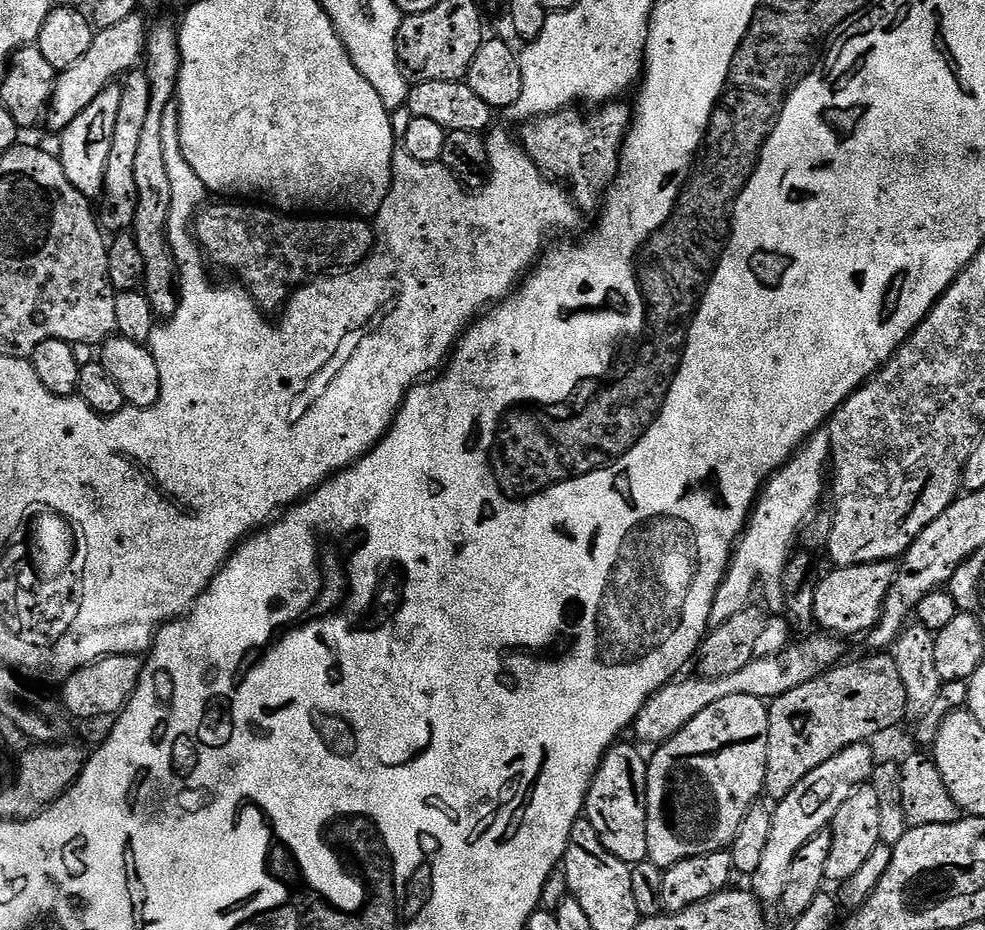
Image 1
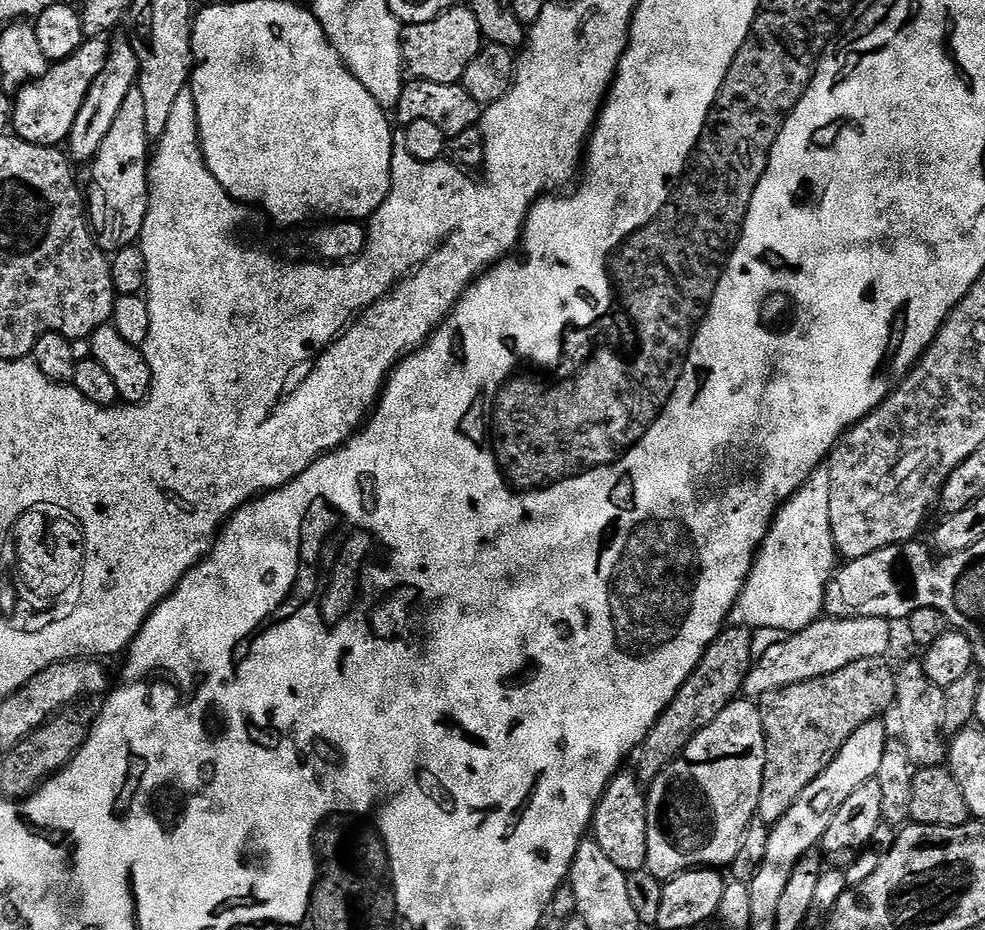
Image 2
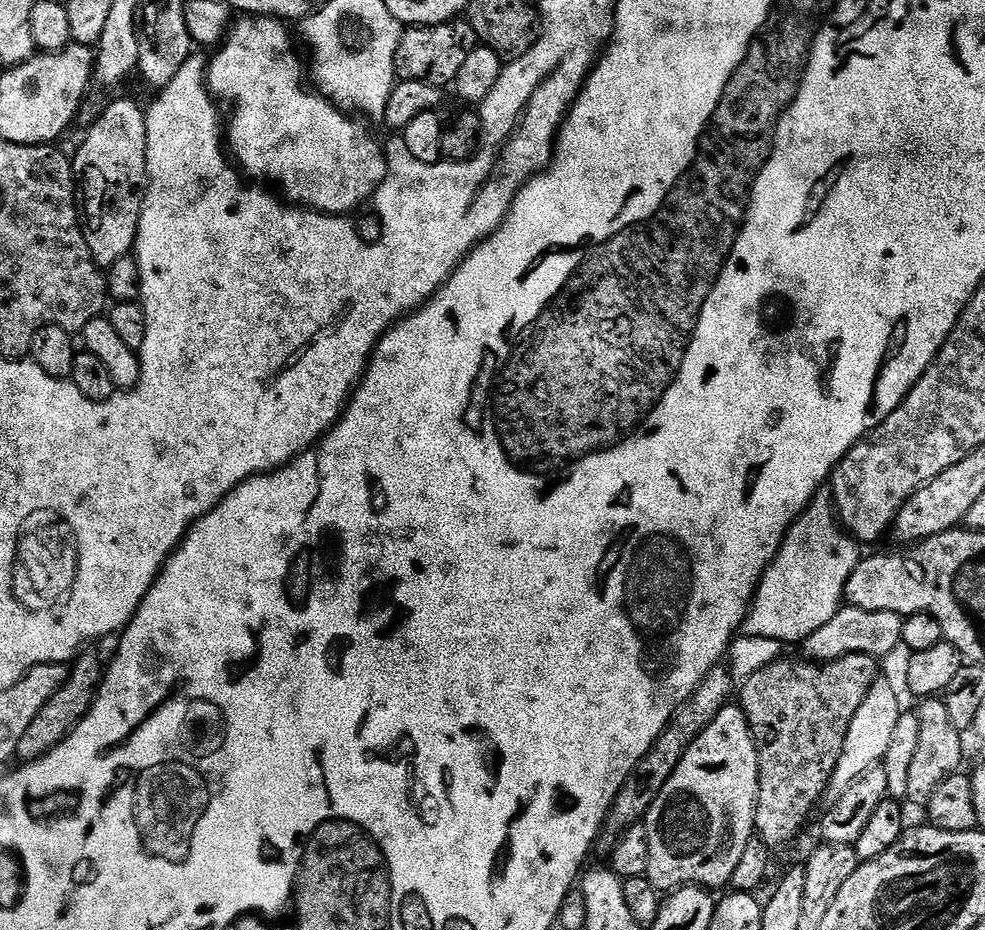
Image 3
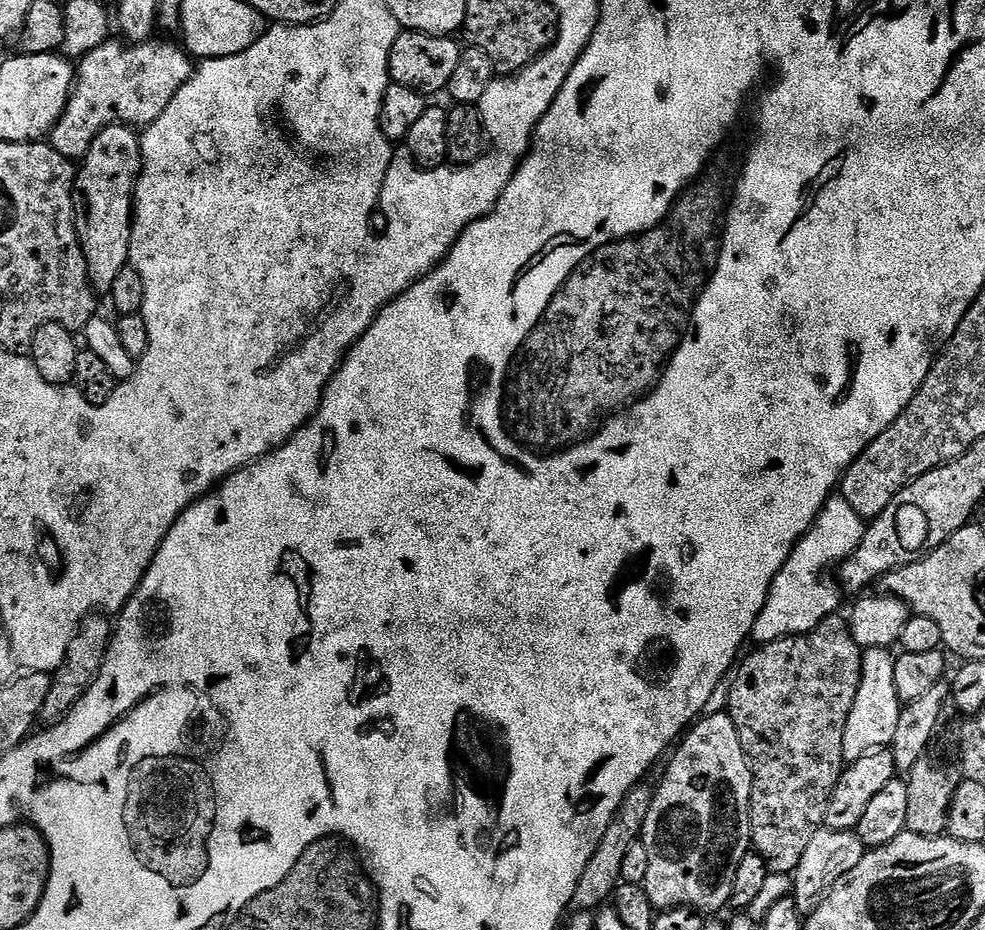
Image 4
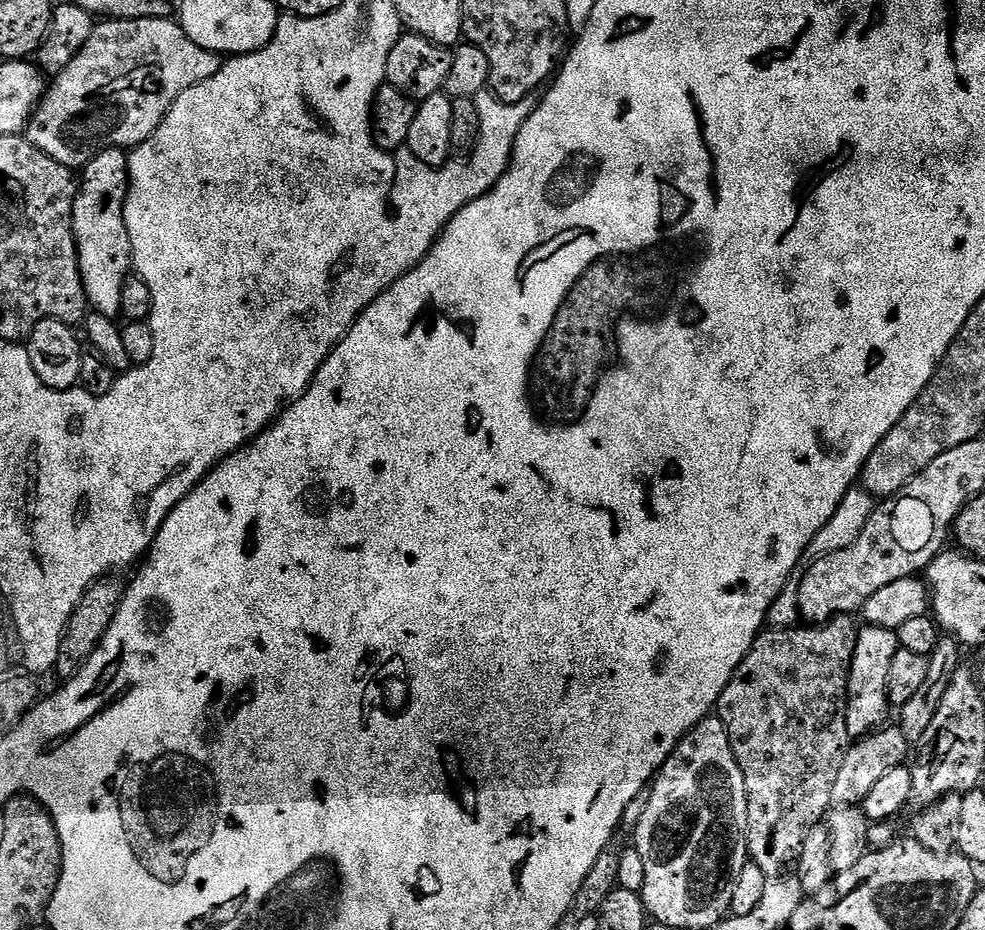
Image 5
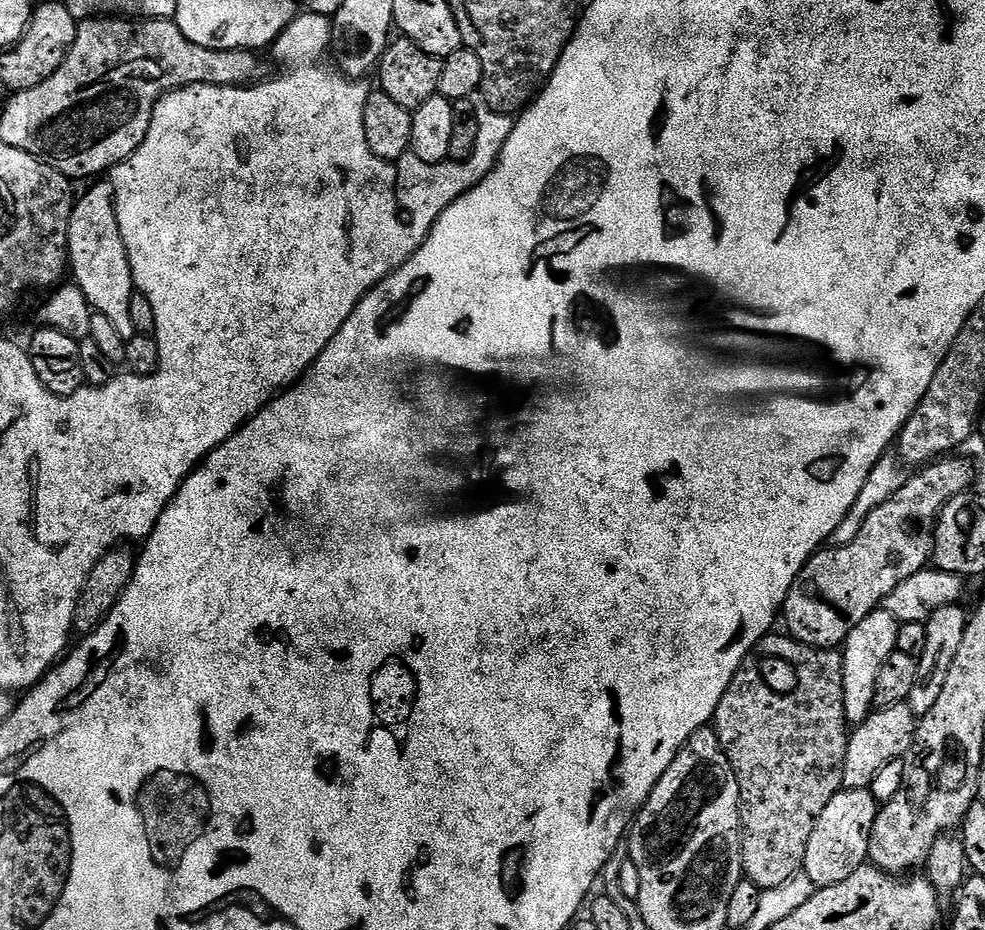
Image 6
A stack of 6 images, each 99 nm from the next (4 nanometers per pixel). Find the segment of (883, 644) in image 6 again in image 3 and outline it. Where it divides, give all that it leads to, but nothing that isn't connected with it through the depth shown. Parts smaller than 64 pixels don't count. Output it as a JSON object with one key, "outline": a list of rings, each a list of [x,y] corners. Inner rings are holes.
{"outline":[[[878,678],[870,686],[870,694],[866,694],[866,702],[858,706],[858,714],[854,714],[854,722],[850,722],[850,730],[846,730],[846,742],[842,742],[842,754],[838,754],[838,766],[834,766],[834,774],[828,783],[826,793],[829,801],[837,800],[866,770],[877,767],[883,761],[886,750],[890,746],[890,737],[894,735],[894,725],[902,715],[900,696],[890,681]]]}

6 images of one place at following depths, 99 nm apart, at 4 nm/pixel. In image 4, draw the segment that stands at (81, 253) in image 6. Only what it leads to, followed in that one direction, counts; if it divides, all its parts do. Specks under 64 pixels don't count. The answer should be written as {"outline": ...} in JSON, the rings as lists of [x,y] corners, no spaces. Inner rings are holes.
{"outline":[[[127,124],[106,126],[94,138],[78,168],[76,229],[80,235],[90,282],[100,294],[111,293],[118,274],[130,264],[128,255],[132,237],[132,210],[136,199],[136,181],[142,171],[140,142],[137,129]]]}

